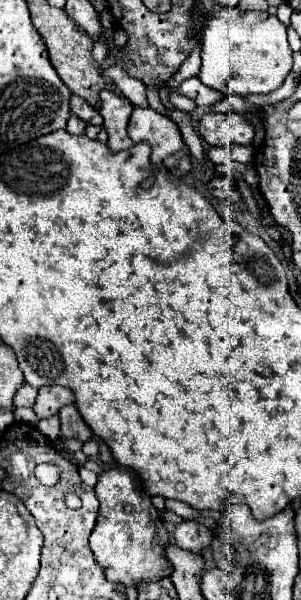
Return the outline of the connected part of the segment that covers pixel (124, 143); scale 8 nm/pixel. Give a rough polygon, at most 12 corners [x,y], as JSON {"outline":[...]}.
{"outline":[[102,90],[100,114],[112,152],[134,144],[126,134],[132,104]]}

